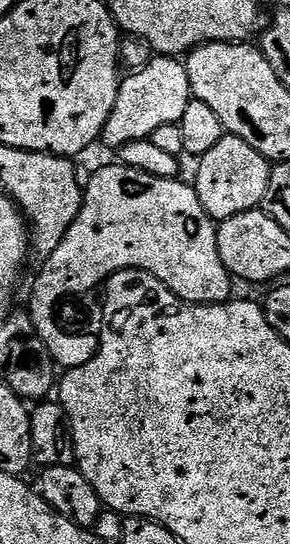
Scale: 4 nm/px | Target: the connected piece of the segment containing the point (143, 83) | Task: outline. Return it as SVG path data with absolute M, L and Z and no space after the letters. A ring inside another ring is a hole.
M155 55L150 59L154 60L119 83L116 106L112 106L112 114L100 137L101 143L106 143L111 150L120 149L128 142L148 140L152 130L178 124L184 118L184 110L188 110L192 97L185 63L172 56Z

